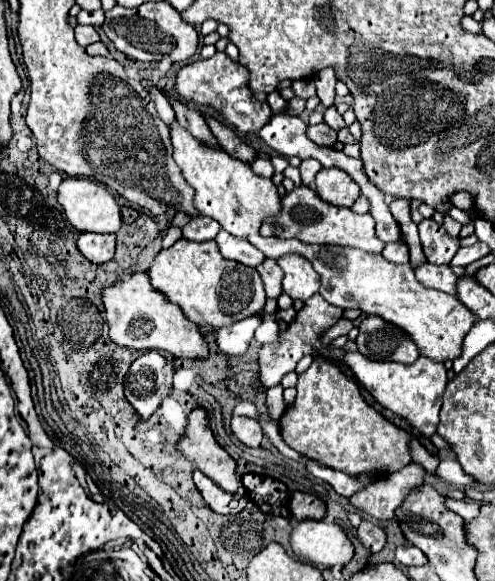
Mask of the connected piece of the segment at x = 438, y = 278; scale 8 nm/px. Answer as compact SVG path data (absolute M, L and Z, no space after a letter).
M425 263L425 265L415 269L415 275L425 287L433 287L433 289L439 289L439 291L445 291L445 293L451 293L453 297L457 297L455 283L457 283L459 277L453 275L449 265Z

